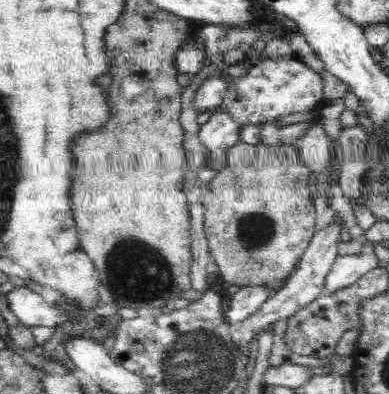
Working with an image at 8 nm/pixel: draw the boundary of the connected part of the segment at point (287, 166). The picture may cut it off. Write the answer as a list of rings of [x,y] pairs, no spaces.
[[[238,137],[238,144],[234,144],[233,147],[229,148],[226,153],[227,162],[222,170],[217,171],[212,184],[208,192],[203,197],[203,208],[205,216],[205,228],[207,238],[210,247],[210,256],[216,259],[218,267],[217,277],[222,278],[222,284],[236,284],[236,286],[255,286],[255,287],[274,287],[282,288],[288,280],[290,280],[290,272],[297,268],[299,260],[304,254],[305,248],[309,246],[313,235],[316,232],[315,225],[315,208],[309,200],[309,190],[307,187],[307,178],[310,174],[310,169],[300,163],[296,155],[294,148],[287,148],[286,146],[270,147],[263,146],[263,144],[246,144],[240,137]]]

